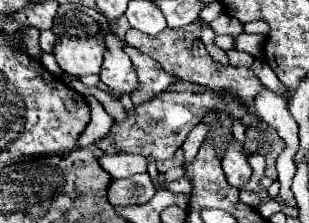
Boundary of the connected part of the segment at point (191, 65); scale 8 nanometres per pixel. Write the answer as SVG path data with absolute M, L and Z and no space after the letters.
M166 28L162 30L160 34L156 36L146 36L138 30L128 30L126 32L126 44L130 44L132 48L138 48L140 52L146 52L148 56L152 56L156 62L160 62L160 66L170 72L170 74L176 74L178 78L182 80L188 80L188 82L196 82L196 84L204 84L206 88L214 90L214 92L220 92L220 90L230 90L234 92L238 98L244 100L244 104L248 106L248 112L252 116L256 116L254 112L254 96L264 88L262 82L254 76L254 72L250 68L238 68L238 66L220 66L218 62L212 60L212 56L206 52L204 44L196 40L196 36L192 32L186 32L186 30L172 30L172 28Z

